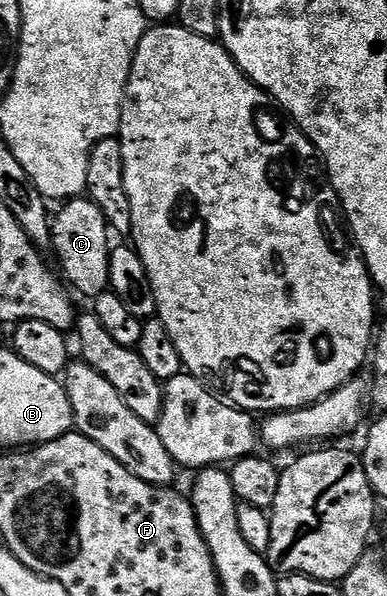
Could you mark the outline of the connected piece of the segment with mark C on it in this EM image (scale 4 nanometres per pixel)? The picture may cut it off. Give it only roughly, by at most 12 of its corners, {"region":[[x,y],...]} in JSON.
{"region":[[91,200],[51,221],[51,249],[74,294],[109,289],[111,230]]}

